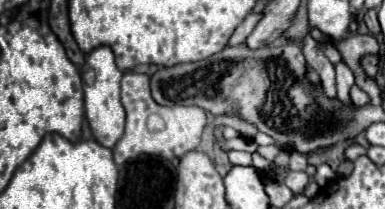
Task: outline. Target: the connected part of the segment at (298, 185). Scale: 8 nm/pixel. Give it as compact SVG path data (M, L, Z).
M290 171L288 177L286 177L286 185L288 185L294 193L302 191L308 181L310 181L310 177L308 177L306 173L296 173L296 171Z

